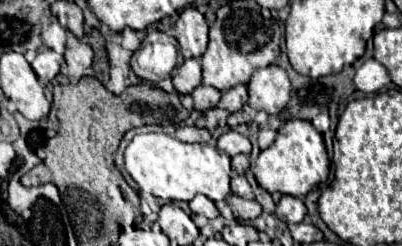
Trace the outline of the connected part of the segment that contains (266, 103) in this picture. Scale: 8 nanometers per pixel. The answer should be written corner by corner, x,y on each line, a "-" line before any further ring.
281,66
257,68
247,84
249,106
267,114
279,114
291,98
291,82

